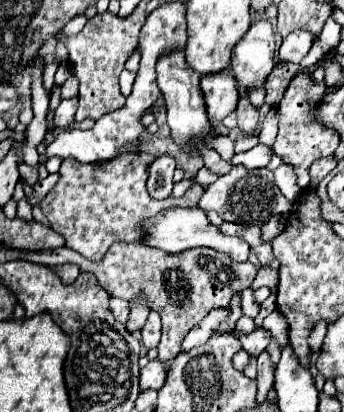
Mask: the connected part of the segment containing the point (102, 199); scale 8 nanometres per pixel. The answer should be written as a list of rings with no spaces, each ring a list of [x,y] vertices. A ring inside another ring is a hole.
[[[127,154],[99,164],[79,164],[73,158],[65,158],[59,168],[59,182],[41,200],[41,210],[51,222],[51,228],[67,240],[67,248],[79,252],[89,260],[101,260],[113,242],[139,242],[143,240],[143,220],[157,212],[183,206],[197,206],[204,188],[193,182],[186,193],[179,198],[170,196],[167,200],[153,200],[147,190],[147,166],[155,160],[153,154]]]

